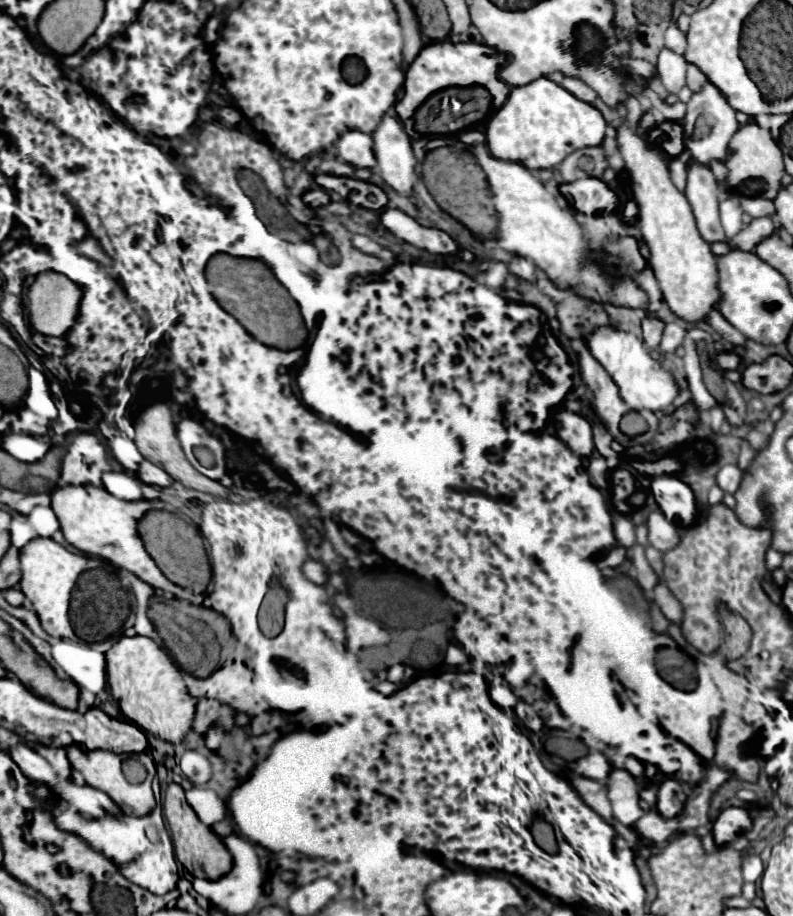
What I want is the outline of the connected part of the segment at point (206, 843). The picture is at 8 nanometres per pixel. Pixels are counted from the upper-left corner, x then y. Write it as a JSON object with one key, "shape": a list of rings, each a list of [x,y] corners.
{"shape":[[[169,784],[163,800],[163,814],[167,818],[169,830],[171,830],[171,840],[175,846],[175,858],[195,876],[195,878],[207,878],[207,880],[219,880],[233,868],[233,858],[221,838],[207,828],[193,808],[185,800],[185,792],[179,784]]]}

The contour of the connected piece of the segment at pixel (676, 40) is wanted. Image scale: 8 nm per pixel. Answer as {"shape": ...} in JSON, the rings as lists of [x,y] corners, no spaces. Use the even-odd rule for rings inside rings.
{"shape":[[[675,24],[669,26],[669,30],[665,32],[665,48],[673,50],[675,54],[685,54],[685,46],[687,46],[685,34]]]}

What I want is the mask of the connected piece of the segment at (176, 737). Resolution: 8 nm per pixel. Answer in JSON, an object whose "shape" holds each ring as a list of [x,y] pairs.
{"shape":[[[123,636],[105,654],[107,680],[113,698],[119,702],[121,712],[135,722],[141,730],[151,732],[171,744],[177,744],[191,730],[197,700],[187,692],[181,670],[163,648],[147,636]]]}

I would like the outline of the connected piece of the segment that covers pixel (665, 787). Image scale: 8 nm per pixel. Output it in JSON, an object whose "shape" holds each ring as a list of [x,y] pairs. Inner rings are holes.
{"shape":[[[665,778],[659,784],[659,792],[657,792],[657,810],[661,816],[671,818],[677,816],[685,804],[685,792],[683,786],[675,780],[675,778]]]}

